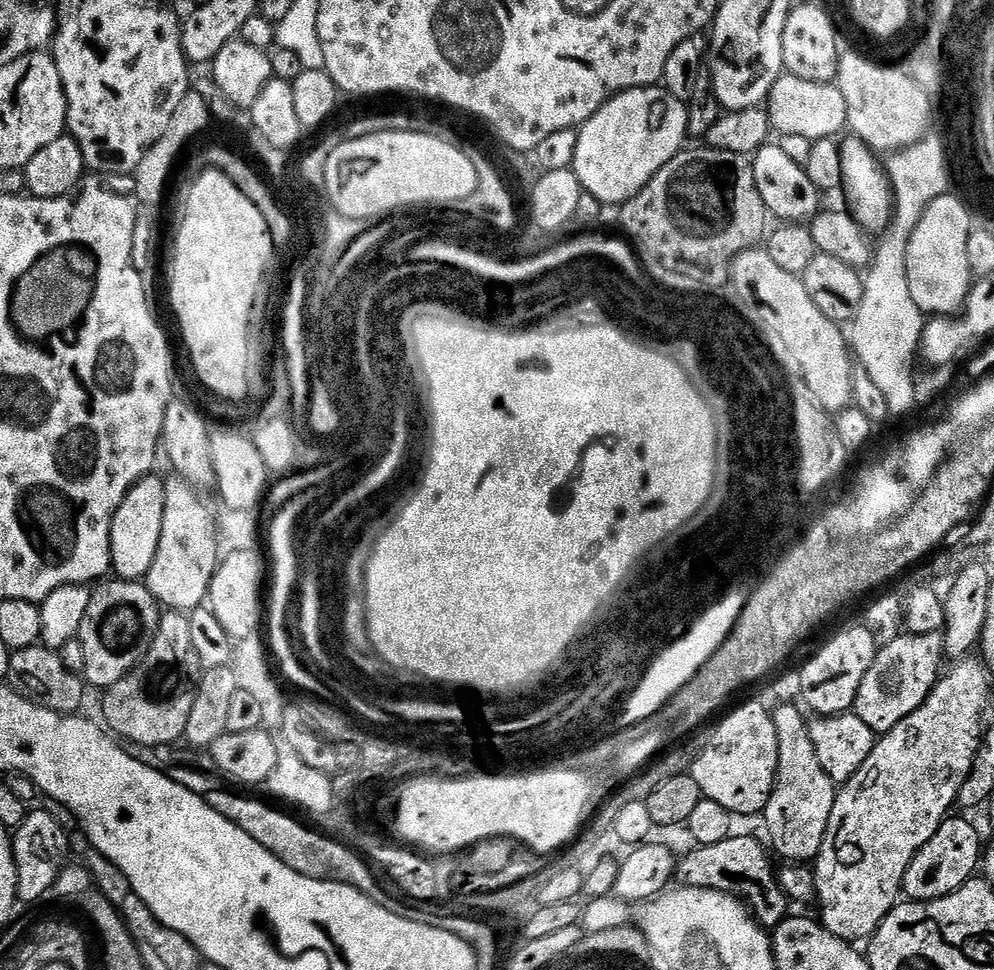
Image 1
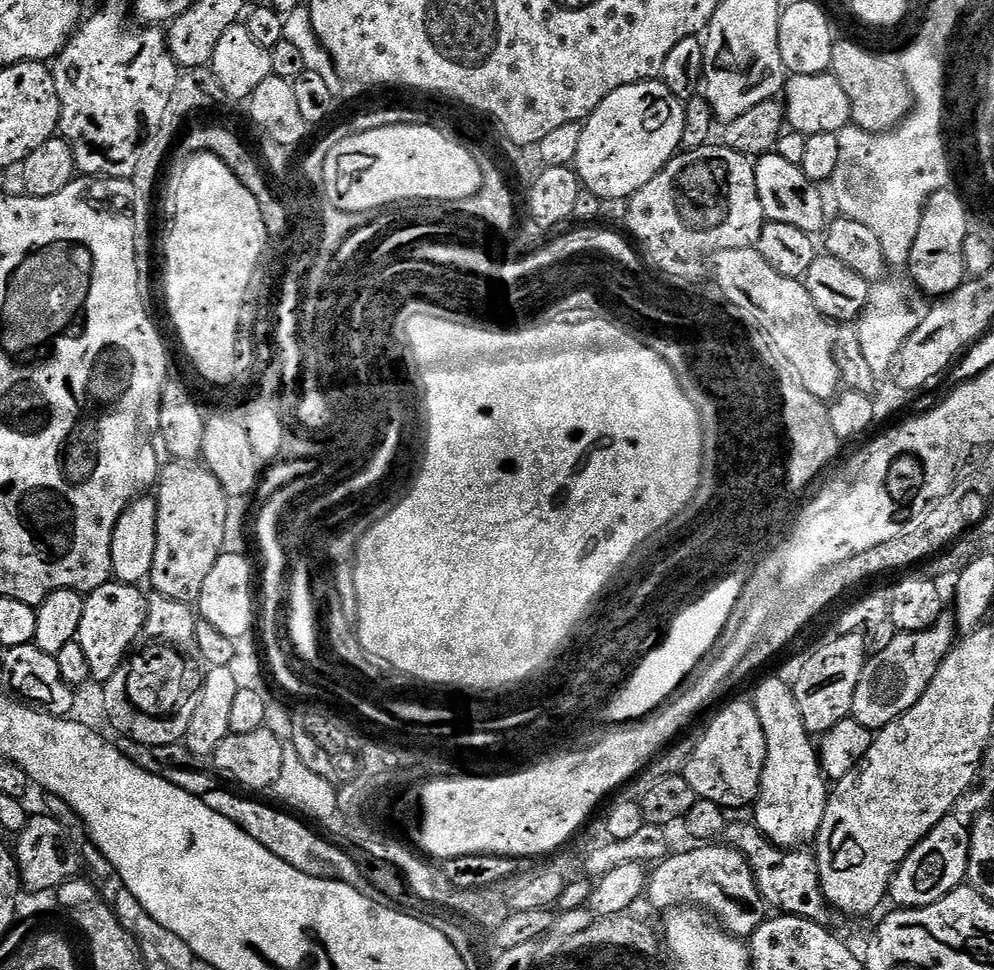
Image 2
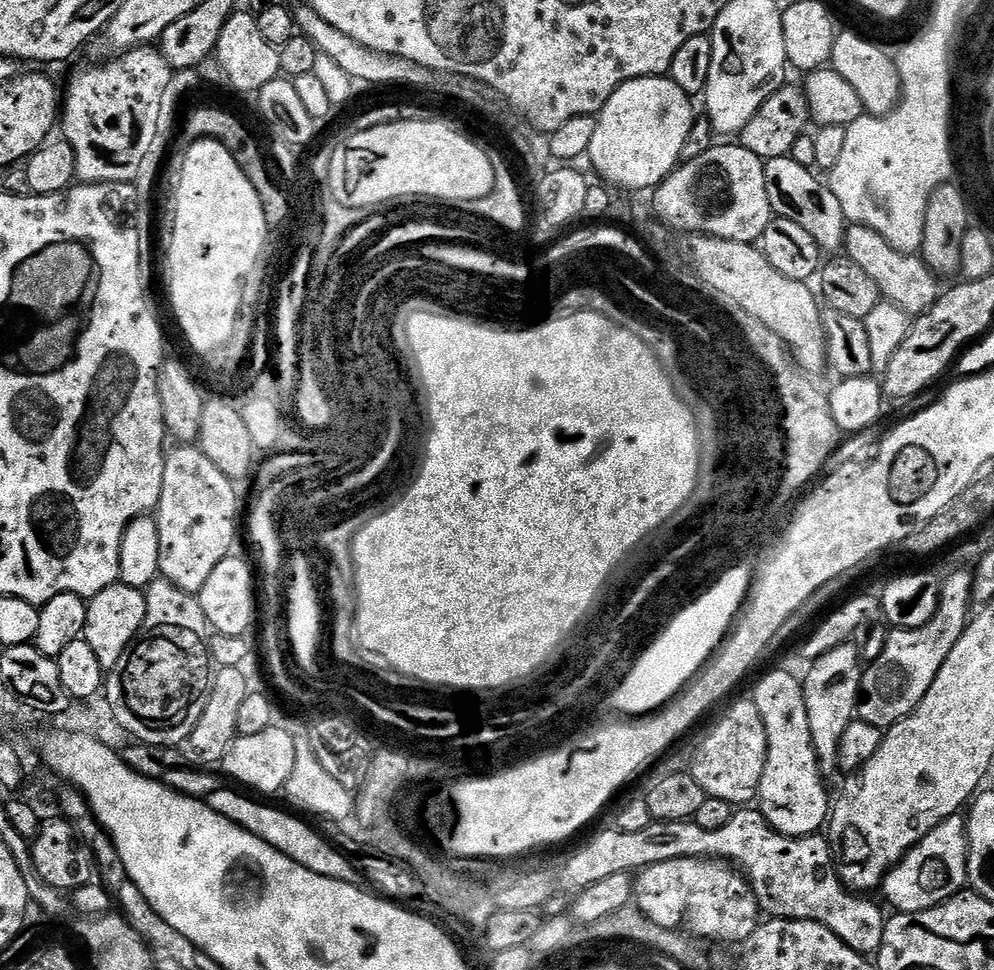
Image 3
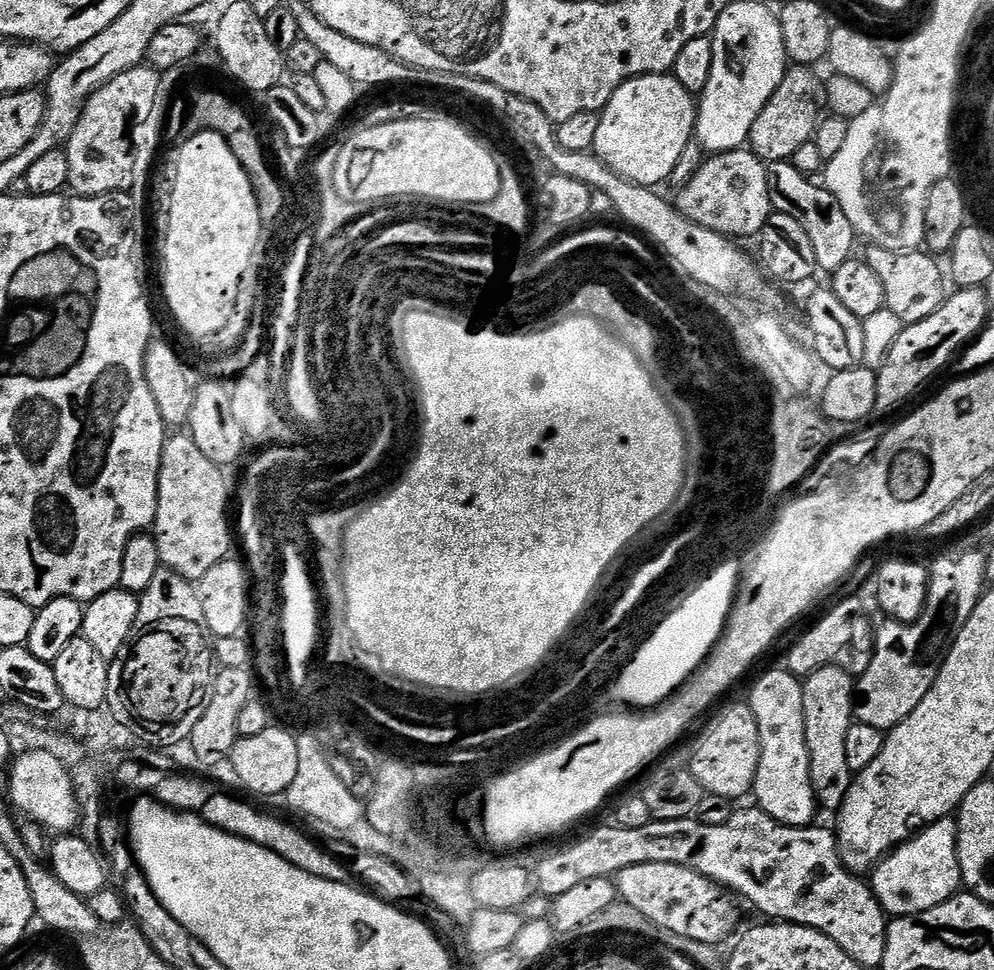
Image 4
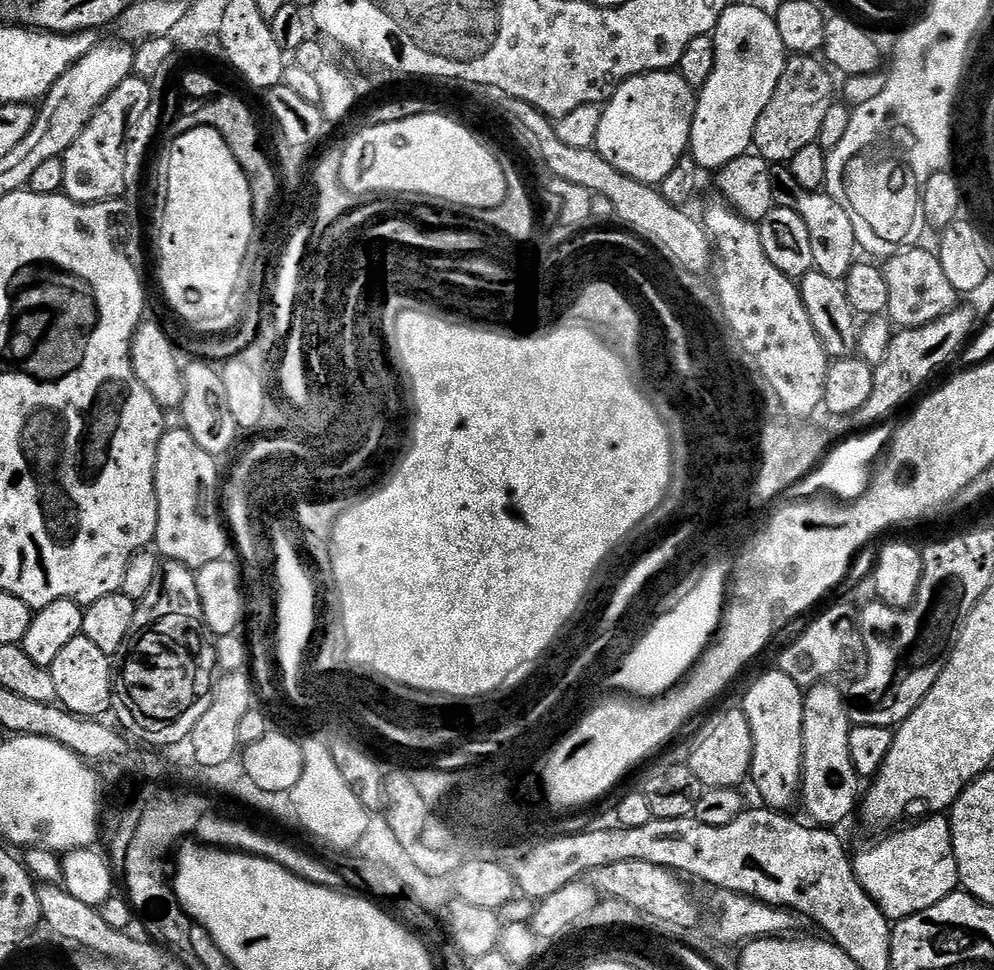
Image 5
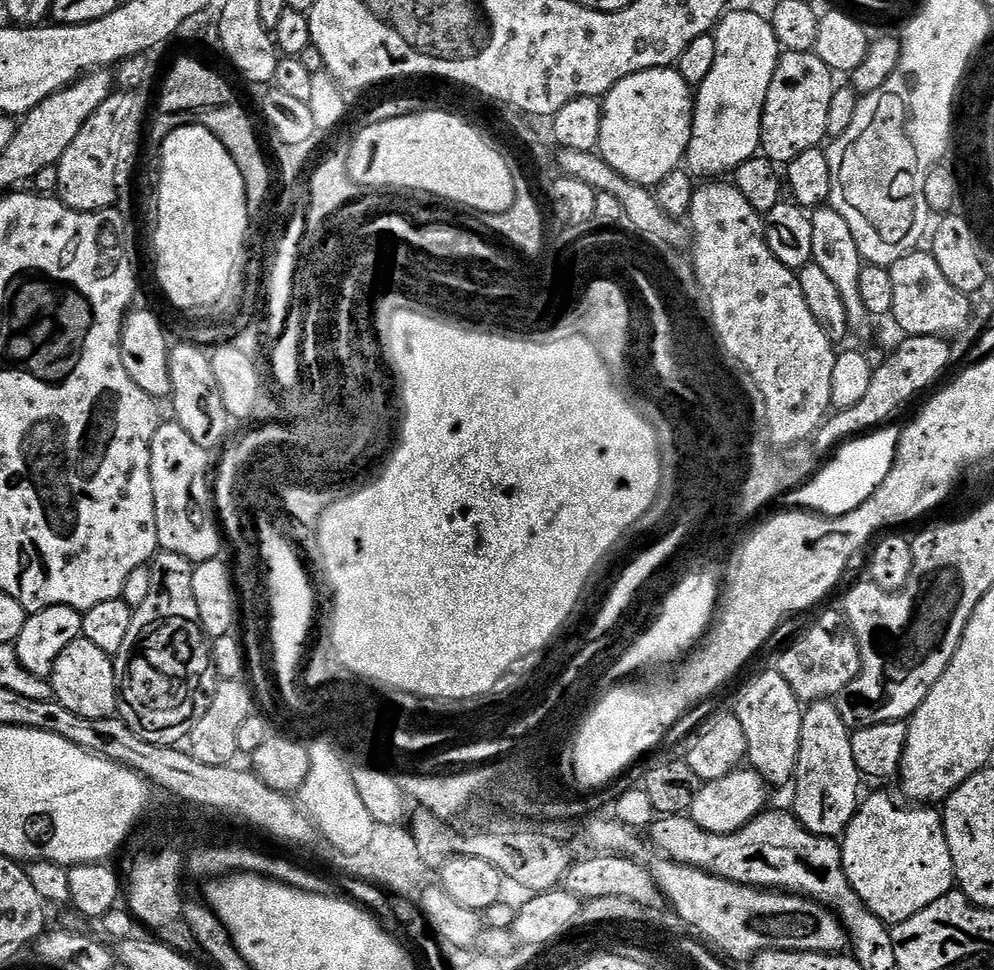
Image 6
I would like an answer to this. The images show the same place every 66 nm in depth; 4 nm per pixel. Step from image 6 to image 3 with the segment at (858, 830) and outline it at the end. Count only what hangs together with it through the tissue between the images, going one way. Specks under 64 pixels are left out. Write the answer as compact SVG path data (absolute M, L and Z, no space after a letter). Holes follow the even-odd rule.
M963 815L946 818L910 849L884 877L882 893L897 913L921 912L944 903L968 884L968 829Z

